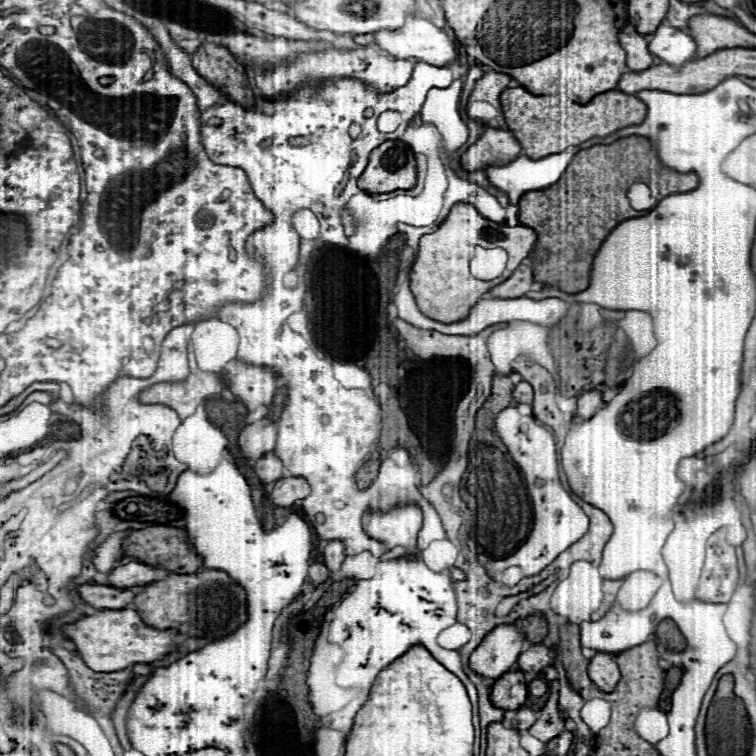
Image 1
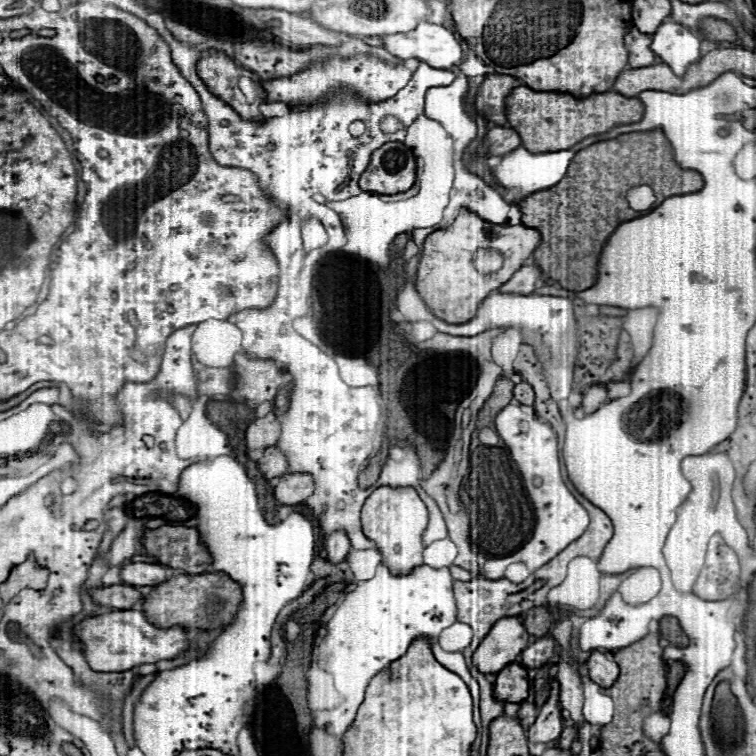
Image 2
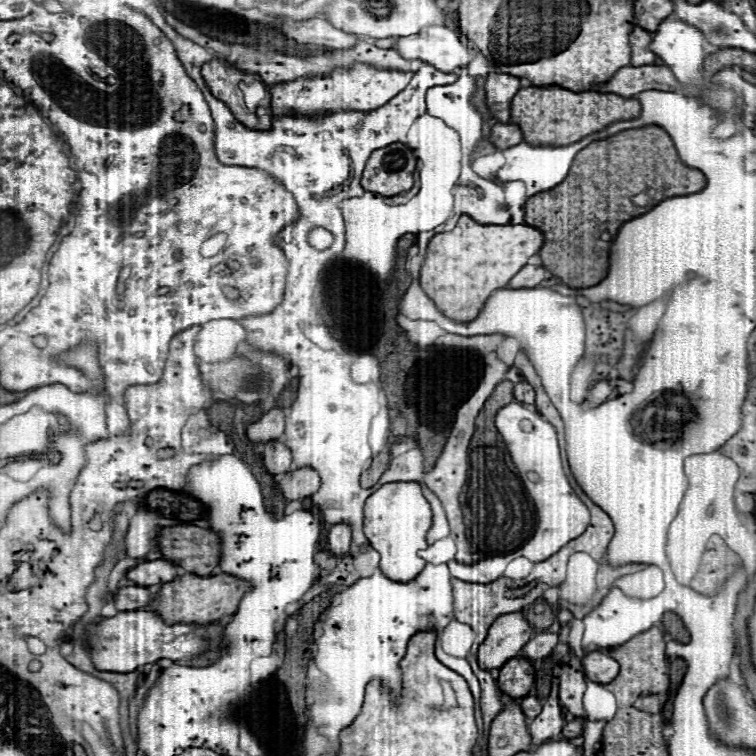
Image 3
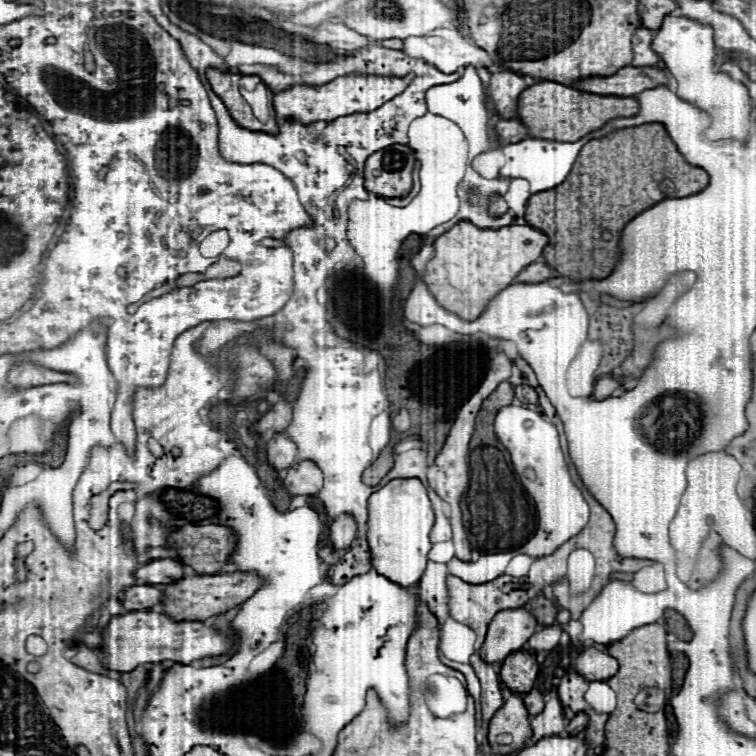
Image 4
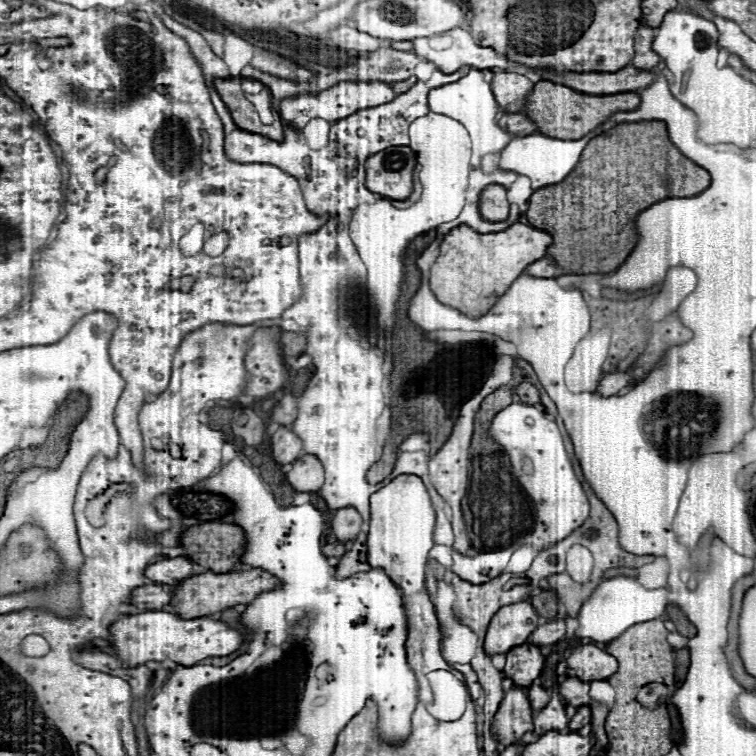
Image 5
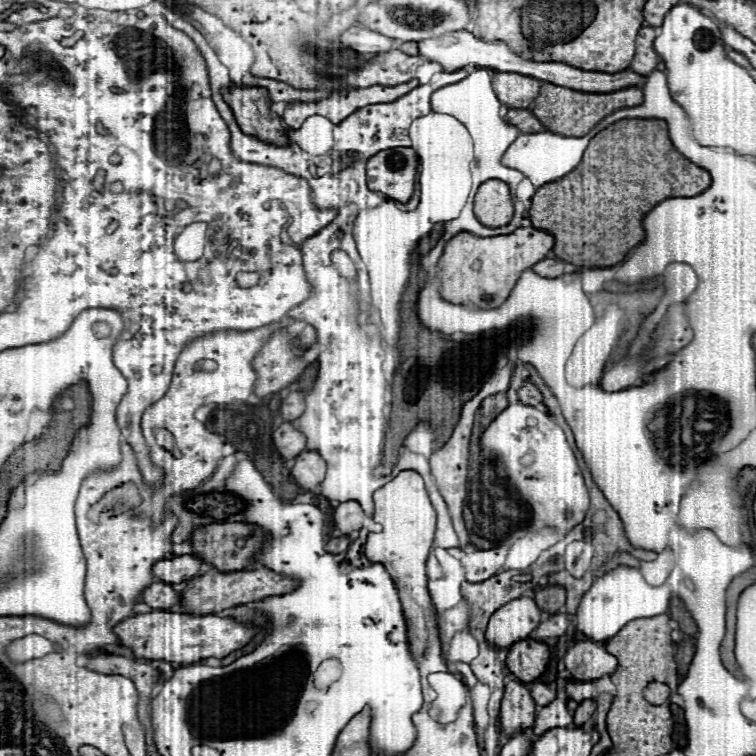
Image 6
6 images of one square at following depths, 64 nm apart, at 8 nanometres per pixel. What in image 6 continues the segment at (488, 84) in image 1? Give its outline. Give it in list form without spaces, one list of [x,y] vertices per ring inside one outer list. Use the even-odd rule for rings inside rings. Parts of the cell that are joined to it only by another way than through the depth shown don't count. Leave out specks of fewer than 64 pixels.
[[[498,72],[494,76],[494,92],[510,108],[528,108],[536,100],[540,86],[542,80],[516,72]]]

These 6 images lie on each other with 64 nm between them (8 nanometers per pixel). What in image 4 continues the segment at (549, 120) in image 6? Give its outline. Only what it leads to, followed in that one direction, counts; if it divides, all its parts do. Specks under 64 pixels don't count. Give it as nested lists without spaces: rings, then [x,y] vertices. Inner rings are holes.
[[[542,80],[534,86],[526,88],[518,98],[518,118],[528,126],[532,138],[546,138],[558,142],[576,142],[588,132],[602,128],[608,120],[618,116],[634,116],[638,114],[636,96],[600,96],[578,92],[570,86]]]

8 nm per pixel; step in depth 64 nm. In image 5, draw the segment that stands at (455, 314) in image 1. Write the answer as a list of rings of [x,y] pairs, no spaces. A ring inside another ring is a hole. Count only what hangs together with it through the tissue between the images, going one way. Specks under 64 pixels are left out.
[[[514,224],[506,232],[498,232],[498,234],[478,234],[468,226],[458,226],[440,244],[440,256],[436,258],[436,262],[430,270],[430,288],[442,304],[458,308],[460,312],[464,312],[468,316],[486,314],[506,294],[506,290],[512,286],[512,282],[530,264],[534,264],[546,256],[546,250],[550,244],[552,244],[550,234],[536,230],[532,226],[526,226],[526,224]]]

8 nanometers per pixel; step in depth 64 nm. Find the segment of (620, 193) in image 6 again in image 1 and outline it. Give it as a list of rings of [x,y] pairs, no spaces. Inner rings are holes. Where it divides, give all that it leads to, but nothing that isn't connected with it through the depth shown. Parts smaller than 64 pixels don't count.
[[[626,136],[614,144],[598,144],[580,150],[556,184],[526,192],[518,204],[520,224],[534,228],[538,234],[536,246],[548,250],[546,260],[534,256],[534,280],[554,284],[568,294],[586,290],[590,284],[592,260],[600,244],[620,222],[638,216],[626,198],[626,190],[634,182],[648,184],[656,200],[698,188],[698,176],[694,172],[684,174],[664,166],[648,138]]]

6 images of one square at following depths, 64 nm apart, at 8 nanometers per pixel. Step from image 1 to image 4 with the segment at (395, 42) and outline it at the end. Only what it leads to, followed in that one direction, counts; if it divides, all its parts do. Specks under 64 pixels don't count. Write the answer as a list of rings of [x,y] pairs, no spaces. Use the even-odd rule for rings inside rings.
[[[456,28],[434,30],[428,36],[412,36],[404,40],[404,52],[412,58],[436,66],[440,72],[454,72],[462,66],[490,68],[494,60],[484,48],[478,48],[468,36]]]

